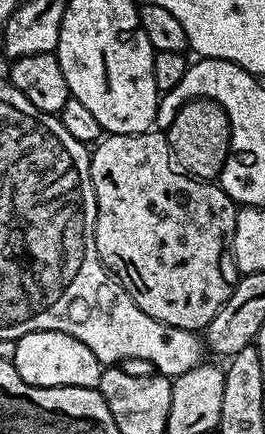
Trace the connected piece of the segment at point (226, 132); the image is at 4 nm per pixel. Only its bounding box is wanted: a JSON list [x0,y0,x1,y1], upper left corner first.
[165,98,232,181]

